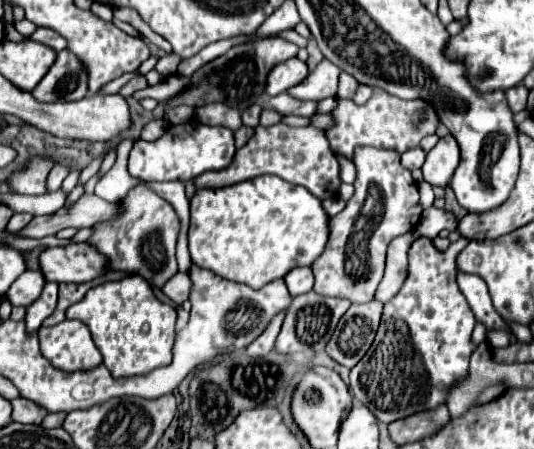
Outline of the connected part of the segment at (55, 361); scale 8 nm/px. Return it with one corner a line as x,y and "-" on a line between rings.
66,319
54,327
42,327
38,331
40,353
60,371
88,371
102,355
92,341
90,331
82,321

